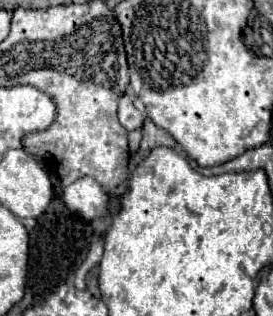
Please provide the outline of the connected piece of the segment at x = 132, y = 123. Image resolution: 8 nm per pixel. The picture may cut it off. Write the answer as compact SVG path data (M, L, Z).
M125 94L119 102L119 122L127 130L139 130L139 128L143 128L143 120L145 120L145 114L141 110L137 110L133 106L129 94Z

